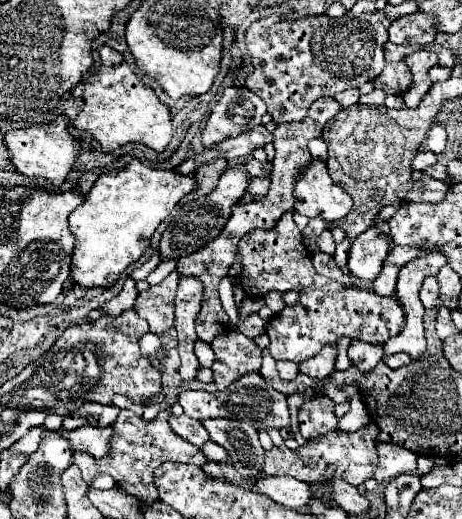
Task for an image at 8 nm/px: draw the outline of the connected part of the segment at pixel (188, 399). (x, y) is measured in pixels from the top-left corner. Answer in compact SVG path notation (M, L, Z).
M259 373L253 375L245 375L245 379L239 379L237 383L233 383L233 387L227 387L221 393L207 393L207 391L183 391L179 395L179 405L185 409L187 417L193 419L217 419L217 417L225 417L225 419L237 419L237 421L245 421L251 423L257 431L265 431L269 427L273 429L283 429L289 427L289 411L287 411L287 397L279 391L275 391L269 383L265 383L265 379Z

